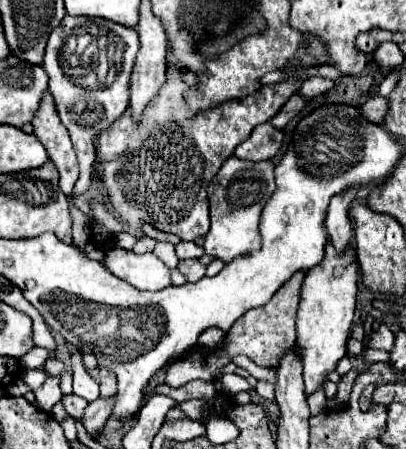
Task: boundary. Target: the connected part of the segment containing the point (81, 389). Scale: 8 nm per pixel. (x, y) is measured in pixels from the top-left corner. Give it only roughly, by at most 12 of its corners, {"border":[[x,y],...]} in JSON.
{"border":[[81,352],[73,354],[73,394],[99,398],[99,384],[87,374]]}

